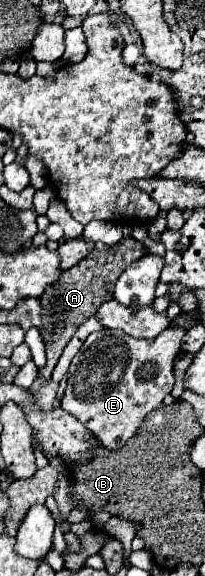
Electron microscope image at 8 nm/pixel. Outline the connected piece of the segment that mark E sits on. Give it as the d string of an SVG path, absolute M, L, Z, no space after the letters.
M168 327L154 339L134 339L118 329L102 329L90 333L84 341L82 349L72 359L68 369L68 385L62 397L62 409L74 415L86 429L94 433L108 449L120 449L140 427L146 413L150 413L162 399L172 391L174 377L172 377L172 361L180 353L180 343L184 337L184 329Z

